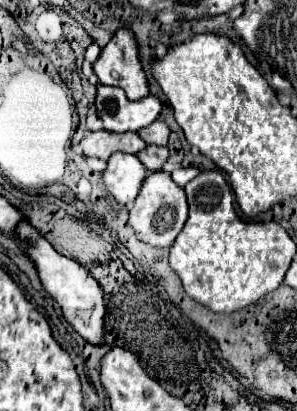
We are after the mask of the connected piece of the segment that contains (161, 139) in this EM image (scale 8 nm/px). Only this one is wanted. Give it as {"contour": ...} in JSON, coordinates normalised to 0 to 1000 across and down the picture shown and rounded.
{"contour":[[[525,292],[519,302],[505,302],[505,311],[478,311],[478,321],[465,321],[465,326],[471,326],[471,336],[478,336],[492,350],[519,350],[519,355],[559,355],[559,350],[566,350],[572,316],[566,316],[559,297]]]}

